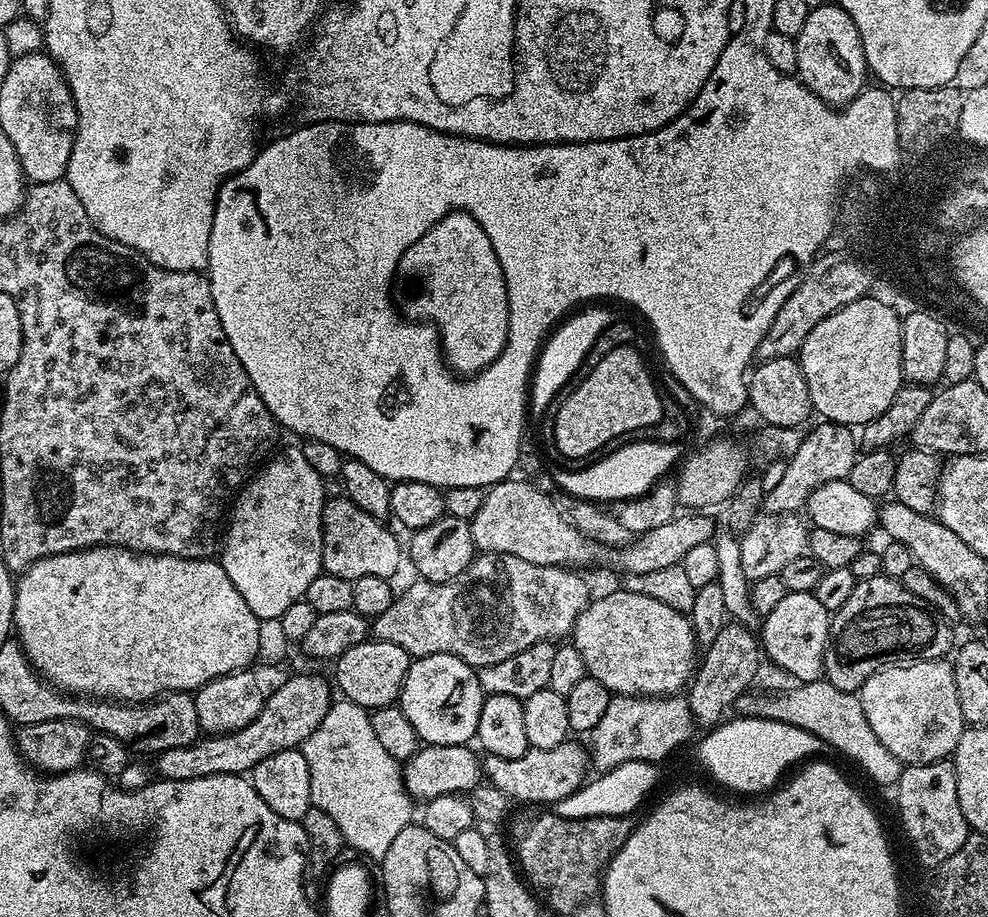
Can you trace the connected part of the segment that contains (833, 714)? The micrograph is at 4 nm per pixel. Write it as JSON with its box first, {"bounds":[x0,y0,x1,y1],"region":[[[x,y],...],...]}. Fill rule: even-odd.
{"bounds":[733,678,903,787],"region":[[[821,678],[793,685],[792,689],[778,694],[754,694],[749,690],[739,695],[733,704],[735,715],[741,718],[760,718],[781,721],[814,734],[835,751],[854,760],[882,786],[893,787],[900,780],[903,765],[896,759],[870,727],[862,710],[860,697],[852,692],[840,691]]]}

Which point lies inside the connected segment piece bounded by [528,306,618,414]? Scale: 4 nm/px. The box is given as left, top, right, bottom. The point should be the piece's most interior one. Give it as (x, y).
(566, 347)

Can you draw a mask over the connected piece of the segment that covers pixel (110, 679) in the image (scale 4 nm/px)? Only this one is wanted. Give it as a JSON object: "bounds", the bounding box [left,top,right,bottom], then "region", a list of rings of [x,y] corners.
{"bounds":[12,546,260,702],"region":[[[101,546],[98,548],[81,548],[79,552],[63,552],[57,556],[47,556],[38,562],[34,562],[19,573],[18,579],[15,581],[16,597],[14,598],[14,614],[12,622],[14,625],[14,636],[18,641],[20,648],[24,651],[24,656],[28,659],[29,664],[37,673],[42,674],[43,679],[47,681],[53,689],[59,690],[64,694],[79,694],[84,698],[107,698],[117,702],[147,702],[163,696],[166,692],[191,692],[195,693],[197,689],[203,687],[204,684],[224,675],[230,675],[232,672],[243,672],[252,662],[257,659],[258,650],[258,632],[260,621],[257,616],[250,610],[250,606],[246,606],[246,598],[242,598],[242,594],[238,594],[238,590],[234,586],[234,582],[230,582],[230,578],[226,574],[226,570],[215,559],[206,560],[187,560],[186,558],[178,558],[177,556],[158,556],[155,552],[133,552],[131,548],[113,548],[111,546]]]}

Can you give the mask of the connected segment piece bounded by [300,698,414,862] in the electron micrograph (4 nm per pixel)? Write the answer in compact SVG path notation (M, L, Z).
M346 699L333 701L318 729L300 747L310 766L313 807L326 812L342 830L345 843L380 861L398 834L413 821L413 797L405 789L399 761L375 737L371 713Z

